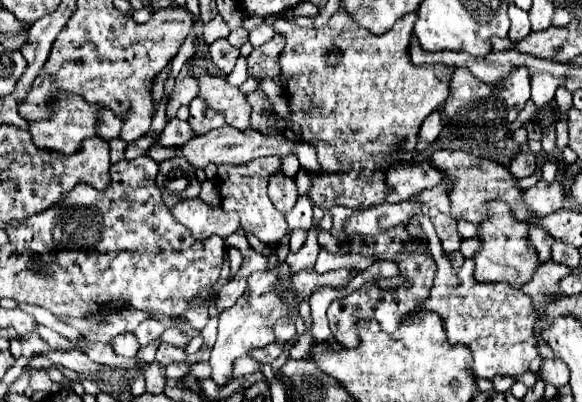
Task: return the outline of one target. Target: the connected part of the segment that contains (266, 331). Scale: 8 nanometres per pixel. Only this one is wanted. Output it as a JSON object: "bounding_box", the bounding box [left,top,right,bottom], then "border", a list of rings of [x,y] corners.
{"bounding_box":[211,235,351,386],"border":[[[285,235],[281,242],[279,250],[277,250],[277,257],[279,264],[275,266],[275,270],[271,272],[253,272],[247,280],[247,290],[245,294],[237,300],[235,306],[227,308],[221,312],[219,316],[219,336],[217,342],[211,350],[211,378],[215,380],[217,386],[225,386],[231,376],[233,376],[233,362],[239,356],[249,354],[255,348],[263,348],[271,342],[275,342],[275,332],[273,326],[277,320],[291,320],[293,312],[299,312],[299,304],[307,302],[313,294],[313,290],[321,288],[321,286],[331,286],[335,290],[341,290],[347,286],[347,280],[351,278],[351,270],[333,270],[333,272],[325,272],[319,274],[315,270],[301,270],[301,272],[293,272],[291,274],[291,286],[287,288],[281,280],[279,280],[279,266],[284,262],[285,257],[290,252],[289,249],[289,235]]]}

